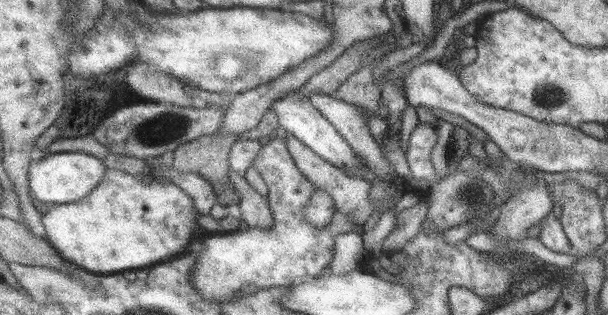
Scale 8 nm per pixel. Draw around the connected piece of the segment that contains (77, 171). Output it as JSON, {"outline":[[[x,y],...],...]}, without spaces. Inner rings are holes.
{"outline":[[[79,151],[61,152],[34,158],[27,167],[27,180],[30,191],[37,201],[45,205],[73,203],[85,198],[105,175],[105,165],[101,160]]]}

